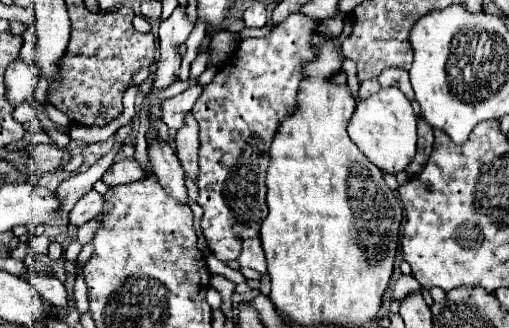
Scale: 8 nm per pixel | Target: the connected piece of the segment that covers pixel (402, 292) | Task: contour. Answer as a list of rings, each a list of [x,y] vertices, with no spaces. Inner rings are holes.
[[[400,276],[398,282],[394,284],[394,290],[392,290],[392,300],[390,300],[390,312],[398,312],[400,308],[400,302],[410,294],[410,292],[422,292],[422,286],[416,282],[414,276]]]

